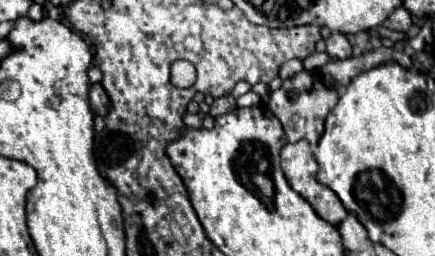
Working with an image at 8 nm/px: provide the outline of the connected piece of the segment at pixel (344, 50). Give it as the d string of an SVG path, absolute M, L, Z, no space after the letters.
M331 34L325 42L327 42L327 54L331 58L341 58L343 60L343 58L349 58L351 52L353 52L349 40L343 34Z

